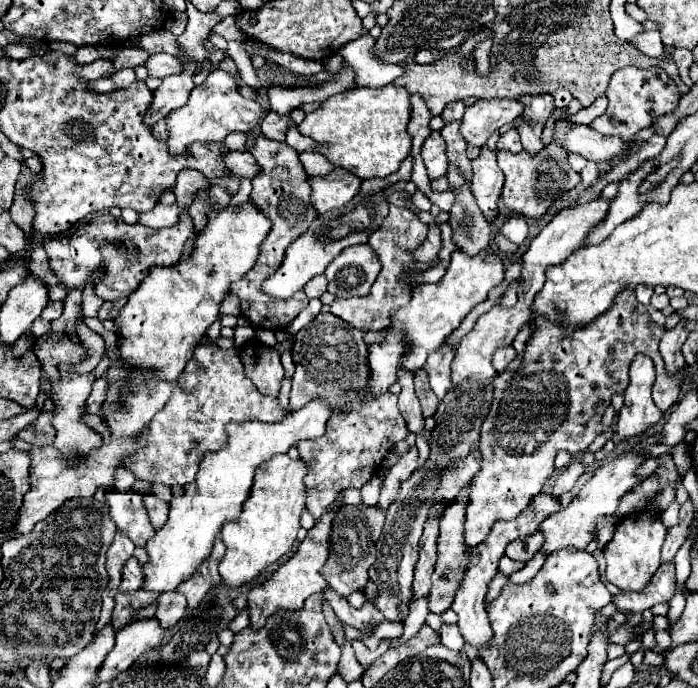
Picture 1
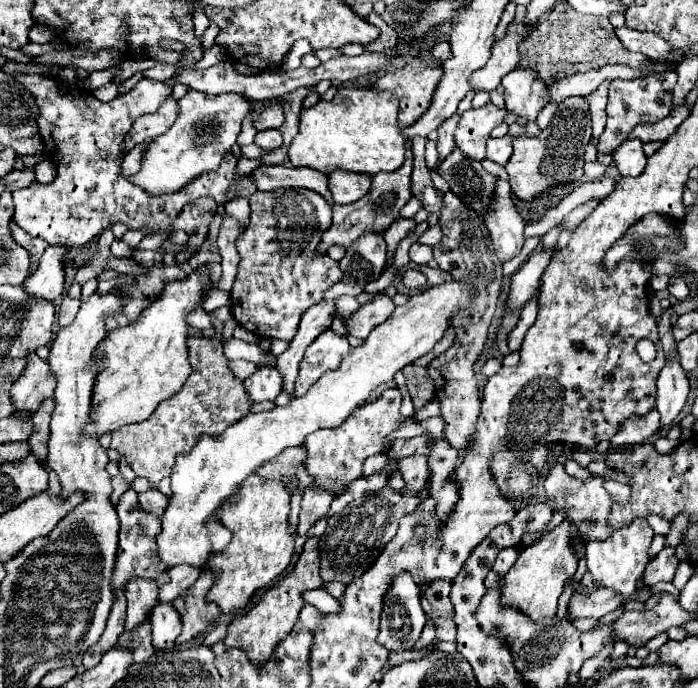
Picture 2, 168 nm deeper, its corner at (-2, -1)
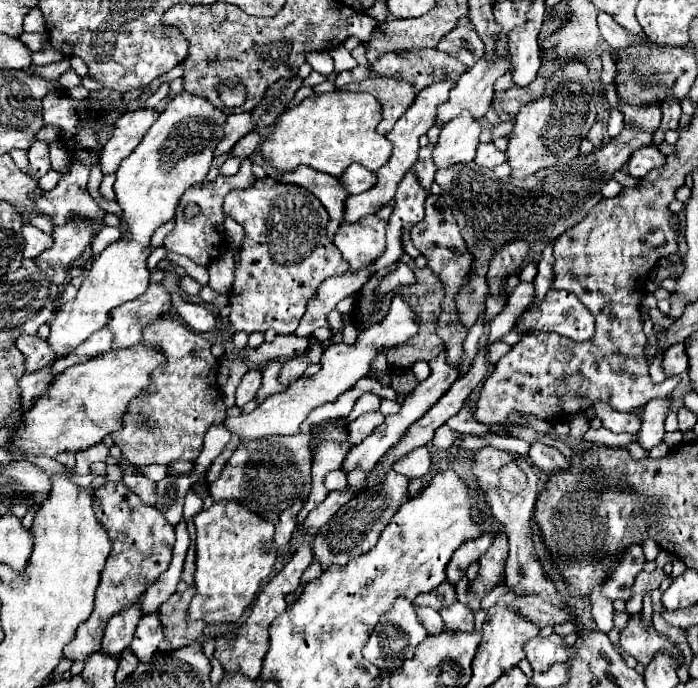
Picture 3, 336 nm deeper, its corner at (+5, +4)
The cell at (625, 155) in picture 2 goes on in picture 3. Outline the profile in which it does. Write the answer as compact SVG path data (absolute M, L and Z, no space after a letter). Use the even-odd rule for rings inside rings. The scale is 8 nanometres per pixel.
M644 146L636 150L628 162L628 174L636 178L644 178L650 170L666 164L666 154L662 154L656 146Z

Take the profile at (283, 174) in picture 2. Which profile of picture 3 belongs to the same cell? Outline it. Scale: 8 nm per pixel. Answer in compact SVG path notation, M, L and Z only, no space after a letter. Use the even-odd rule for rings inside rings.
M300 166L290 174L282 174L280 182L302 186L302 188L310 190L324 204L324 208L330 214L328 238L332 238L336 234L336 228L340 226L342 218L344 218L344 204L350 196L344 190L344 184L340 182L340 178L328 176L324 172L316 172L314 168L308 168L308 166Z

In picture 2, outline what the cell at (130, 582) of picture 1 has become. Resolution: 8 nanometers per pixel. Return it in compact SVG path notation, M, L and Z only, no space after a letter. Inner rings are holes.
M143 577L131 579L125 587L125 595L127 595L125 629L135 629L135 625L139 625L157 605L157 583Z

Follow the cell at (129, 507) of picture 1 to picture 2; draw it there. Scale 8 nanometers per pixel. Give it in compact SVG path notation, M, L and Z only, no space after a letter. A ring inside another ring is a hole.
M133 489L121 495L117 503L117 515L121 521L121 531L118 535L119 553L117 553L115 573L113 573L113 589L117 589L119 585L125 585L129 579L135 579L135 577L155 579L161 571L167 569L163 561L159 561L157 545L155 545L155 537L161 533L161 519L155 515L147 515L139 509L137 493Z

